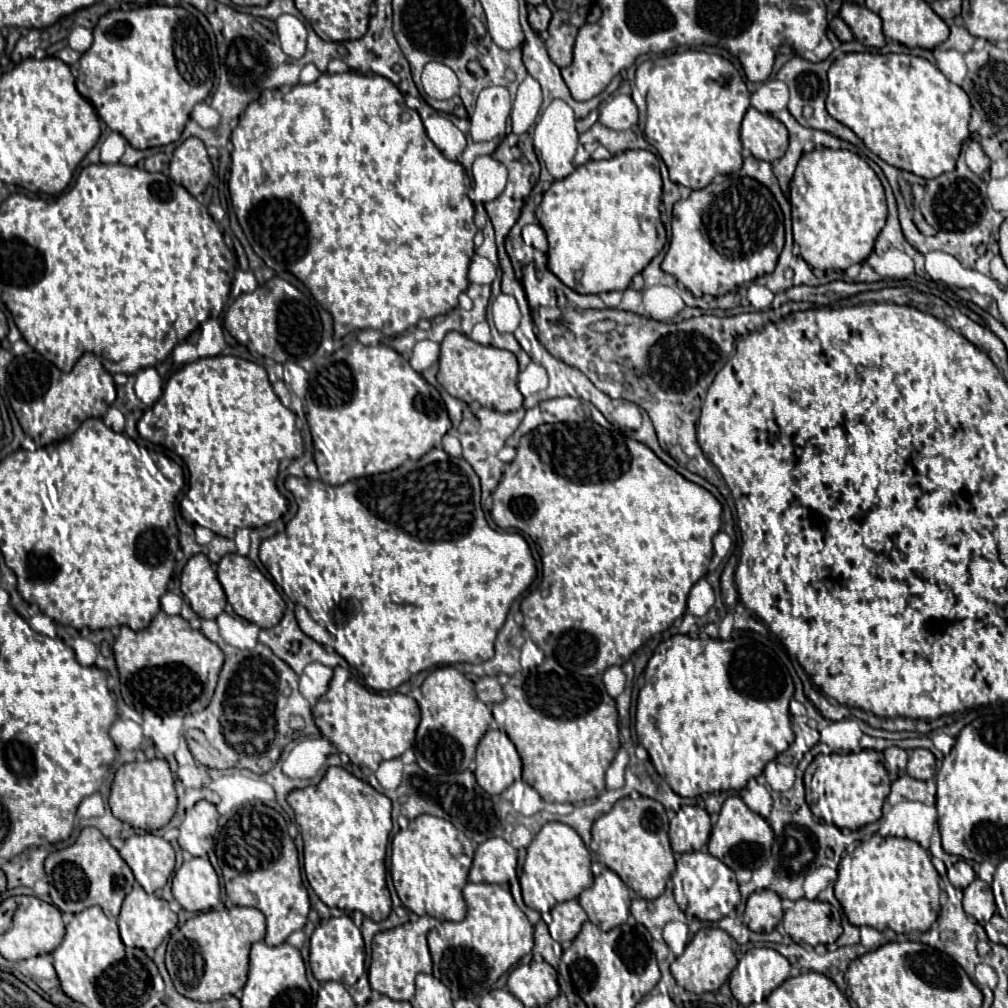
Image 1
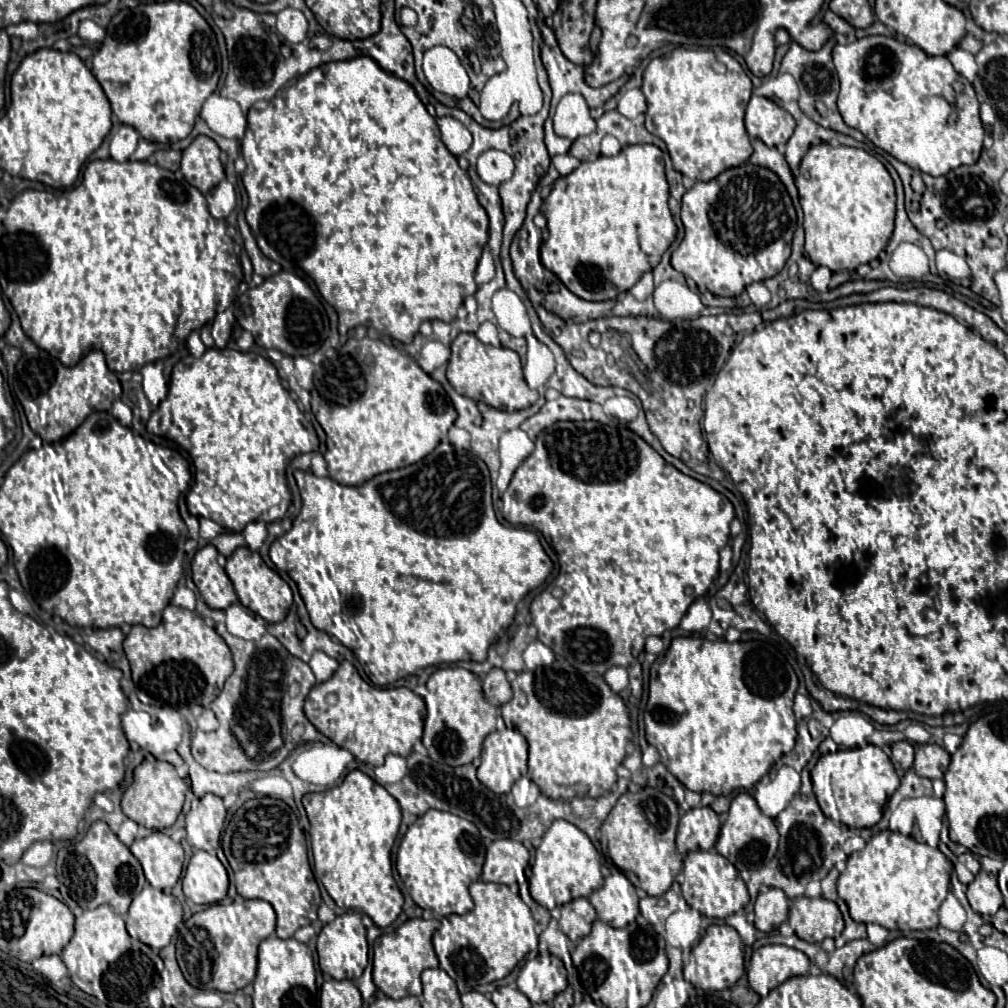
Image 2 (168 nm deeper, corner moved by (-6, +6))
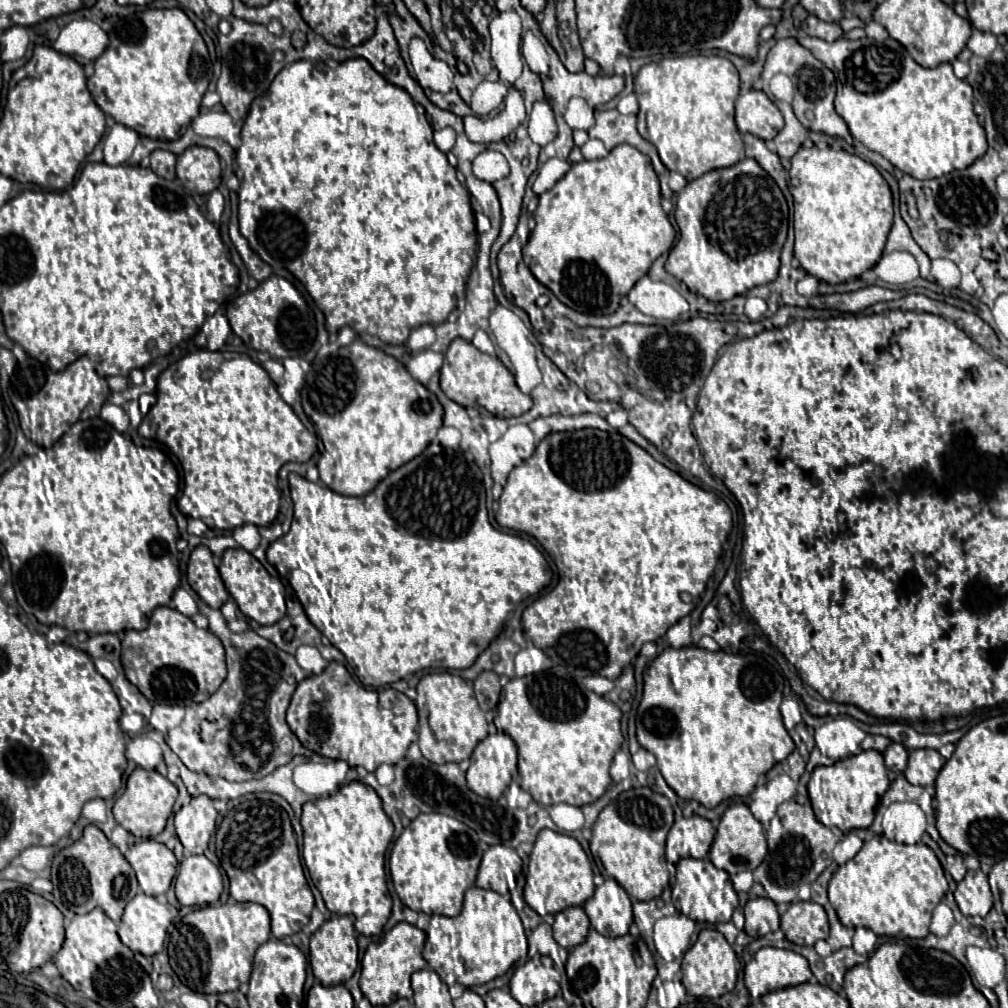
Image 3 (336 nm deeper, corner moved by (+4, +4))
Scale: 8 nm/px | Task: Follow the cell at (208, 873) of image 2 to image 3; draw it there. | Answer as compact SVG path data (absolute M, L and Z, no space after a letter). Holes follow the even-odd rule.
M186 856L176 876L176 898L182 906L206 906L222 894L220 870L206 856Z

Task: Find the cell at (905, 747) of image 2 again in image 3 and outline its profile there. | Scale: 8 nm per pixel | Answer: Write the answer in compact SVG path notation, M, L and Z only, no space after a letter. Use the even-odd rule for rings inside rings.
M892 742L892 744L886 748L886 752L884 752L884 760L886 760L886 766L888 766L892 772L900 774L900 772L906 768L908 752L906 752L906 748L904 748L902 744L894 744L894 742Z

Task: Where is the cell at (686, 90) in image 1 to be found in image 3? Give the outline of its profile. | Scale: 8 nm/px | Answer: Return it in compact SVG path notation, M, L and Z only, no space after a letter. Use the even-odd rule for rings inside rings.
M674 54L640 68L634 78L634 94L638 98L639 134L658 148L660 160L668 170L678 170L686 180L696 180L710 170L726 168L742 158L744 144L734 124L734 102L740 92L740 80L730 60L714 54Z

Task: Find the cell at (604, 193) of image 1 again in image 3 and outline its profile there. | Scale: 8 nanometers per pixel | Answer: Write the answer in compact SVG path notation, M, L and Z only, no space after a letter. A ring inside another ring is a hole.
M620 144L620 146L616 146L606 158L576 162L576 164L572 164L572 168L566 172L564 178L560 178L550 190L546 190L544 194L540 194L538 208L536 208L536 212L534 212L536 228L534 228L534 232L532 232L530 240L528 240L528 244L523 248L523 260L527 266L530 266L532 274L536 276L536 280L542 282L546 288L550 288L550 290L554 292L554 296L556 296L560 302L564 302L566 306L570 306L570 308L574 308L574 310L578 310L578 312L584 312L584 314L612 314L612 312L618 308L622 296L628 294L628 290L636 284L638 278L646 276L650 264L652 264L660 254L668 252L670 246L672 246L672 242L674 242L674 236L676 236L676 234L674 234L674 228L672 228L668 216L664 214L664 210L662 210L662 206L660 206L660 200L662 200L662 196L660 196L660 184L658 184L658 176L656 176L654 168L652 168L650 158L648 158L646 154L642 154L638 148L630 146L630 144Z

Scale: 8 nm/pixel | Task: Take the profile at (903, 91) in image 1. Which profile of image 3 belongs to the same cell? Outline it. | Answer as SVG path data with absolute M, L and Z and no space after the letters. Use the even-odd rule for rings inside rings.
M802 36L800 44L808 46L834 72L834 108L848 124L854 140L882 154L902 172L918 180L940 178L952 170L968 168L986 152L986 134L972 110L972 88L956 78L950 64L924 68L892 38L884 42L874 38L826 42Z

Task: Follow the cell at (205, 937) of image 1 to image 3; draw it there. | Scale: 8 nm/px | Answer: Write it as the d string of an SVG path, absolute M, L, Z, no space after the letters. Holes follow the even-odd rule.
M228 902L194 910L176 928L184 942L168 944L168 956L180 982L194 992L221 994L235 991L250 980L254 952L270 938L270 916L260 904Z

